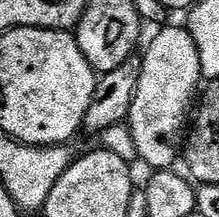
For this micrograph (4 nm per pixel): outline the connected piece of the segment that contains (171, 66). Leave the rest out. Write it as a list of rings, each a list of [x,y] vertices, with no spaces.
[[[172,25],[157,29],[160,31],[153,36],[152,43],[143,47],[138,88],[126,119],[126,125],[134,136],[139,161],[152,166],[153,171],[170,170],[177,165],[176,157],[179,154],[181,157],[190,111],[197,97],[196,85],[202,82],[199,52],[190,32],[183,25]]]

